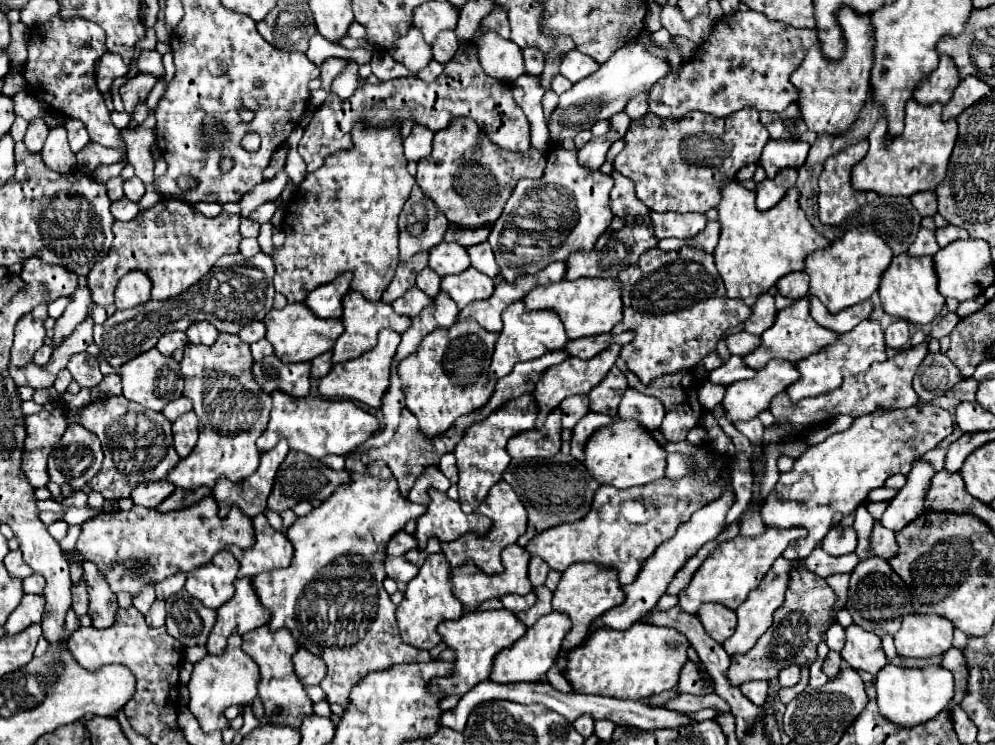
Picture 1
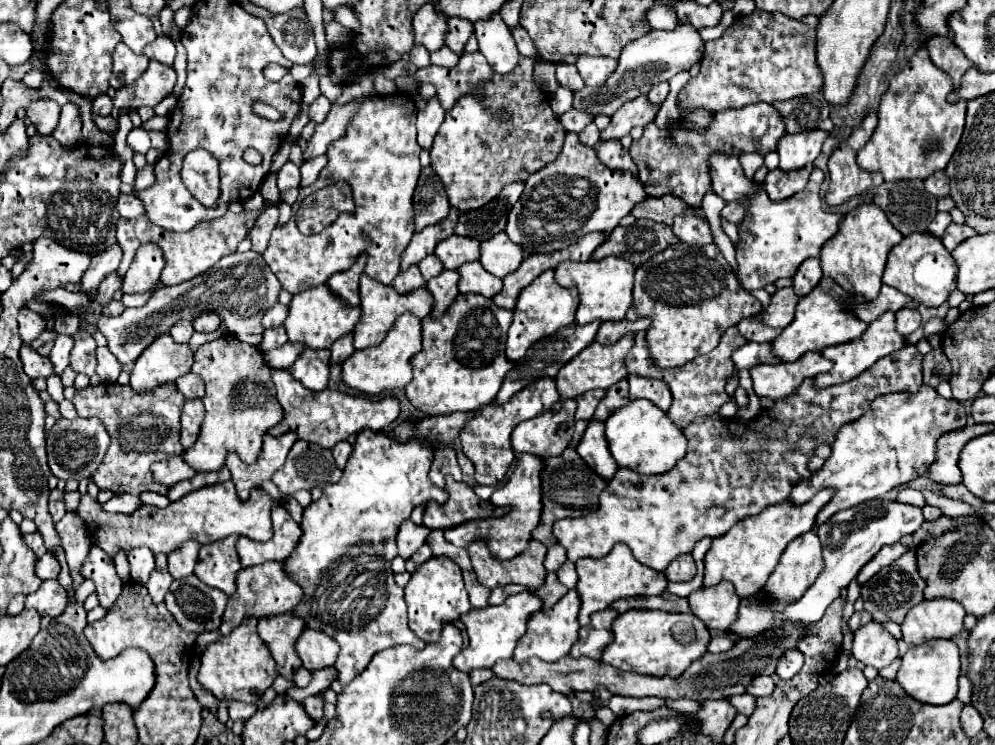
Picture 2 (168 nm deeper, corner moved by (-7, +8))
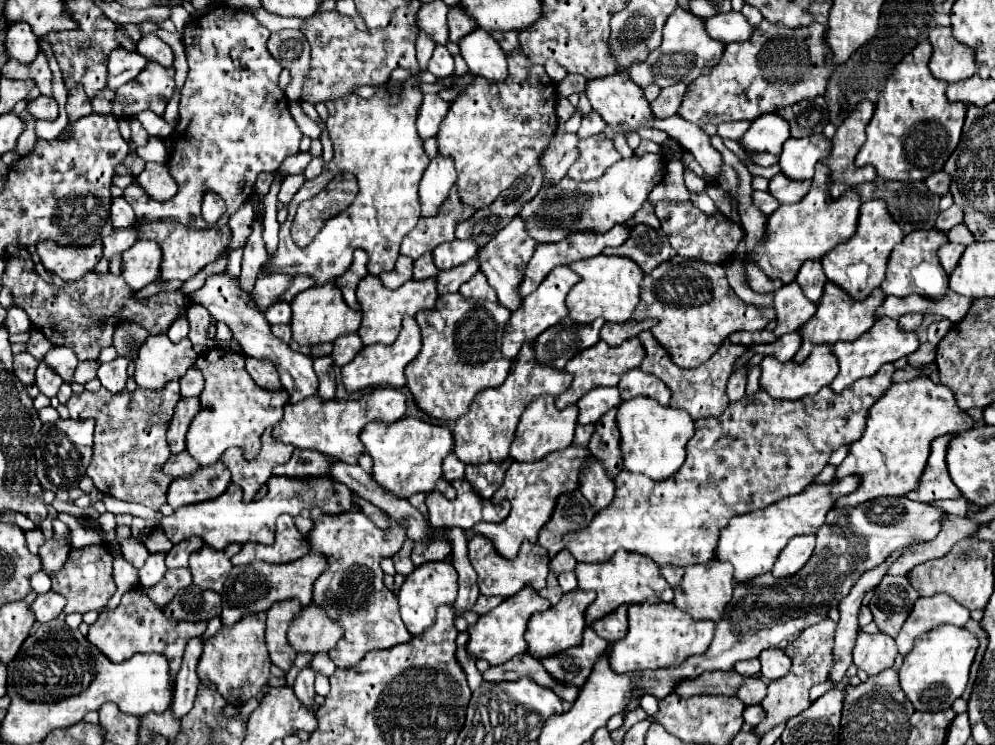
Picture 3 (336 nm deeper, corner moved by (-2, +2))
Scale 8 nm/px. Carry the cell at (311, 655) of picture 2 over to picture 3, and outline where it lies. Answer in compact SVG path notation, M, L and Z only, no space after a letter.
M311 603L309 607L303 607L297 619L291 623L291 629L287 631L287 639L291 647L297 653L329 653L335 643L341 639L343 629L333 623L325 609Z

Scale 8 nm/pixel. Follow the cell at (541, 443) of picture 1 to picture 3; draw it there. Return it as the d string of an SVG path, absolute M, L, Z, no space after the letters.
M537 397L531 401L531 405L521 415L519 427L515 431L515 441L511 445L511 457L515 461L539 461L545 455L565 449L573 443L573 429L577 425L577 405L569 405L563 411L559 411L553 405L553 397Z

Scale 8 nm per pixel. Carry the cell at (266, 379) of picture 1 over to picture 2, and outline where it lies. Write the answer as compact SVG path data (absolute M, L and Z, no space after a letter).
M304 349L296 363L290 367L290 373L304 383L310 391L322 391L328 387L330 379L330 353L328 349Z

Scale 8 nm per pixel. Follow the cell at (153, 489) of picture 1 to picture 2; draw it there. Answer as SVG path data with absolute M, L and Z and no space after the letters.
M168 457L168 459L158 461L156 465L152 465L152 473L154 473L156 481L160 481L168 487L196 475L196 471L190 465L186 465L182 457Z

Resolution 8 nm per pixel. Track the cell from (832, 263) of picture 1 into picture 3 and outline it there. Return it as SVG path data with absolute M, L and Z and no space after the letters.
M867 201L861 205L855 235L849 241L831 249L827 255L823 255L823 259L821 259L823 273L831 283L841 287L849 297L861 301L861 299L869 297L873 293L873 289L877 289L883 283L889 253L893 251L893 247L897 243L901 243L901 239L903 239L903 231L895 221L891 223L885 203L883 201Z

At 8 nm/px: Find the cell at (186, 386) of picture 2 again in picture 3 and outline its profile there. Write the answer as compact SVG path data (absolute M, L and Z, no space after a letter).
M189 369L187 375L183 375L183 379L179 379L181 383L181 397L197 397L203 391L203 375L197 369Z

